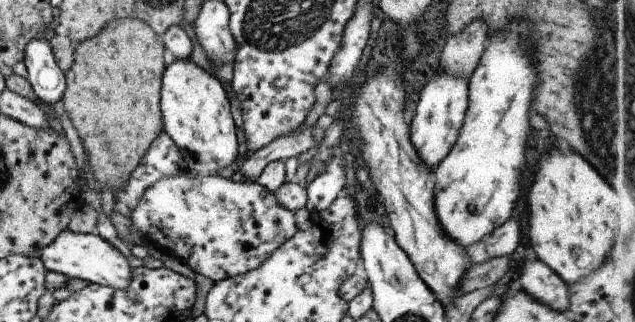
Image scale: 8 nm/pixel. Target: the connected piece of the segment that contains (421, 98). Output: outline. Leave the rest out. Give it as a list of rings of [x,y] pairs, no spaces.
[[[436,70],[432,77],[426,79],[420,95],[413,95],[410,141],[420,153],[420,159],[428,163],[428,169],[435,168],[448,155],[452,143],[456,141],[468,103],[467,89],[468,79]]]

